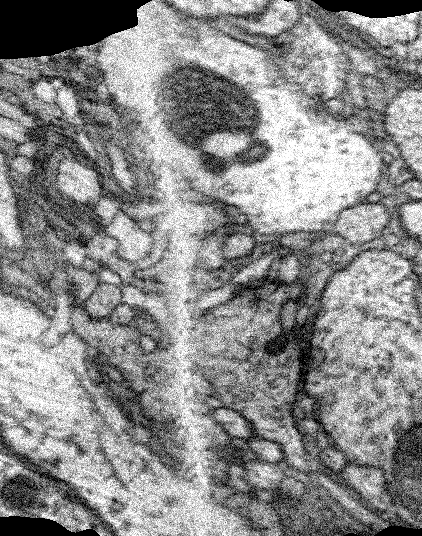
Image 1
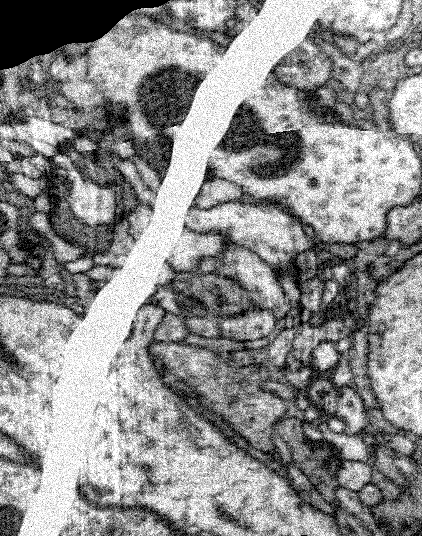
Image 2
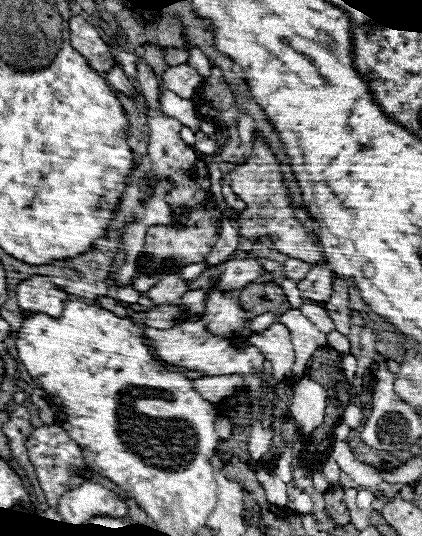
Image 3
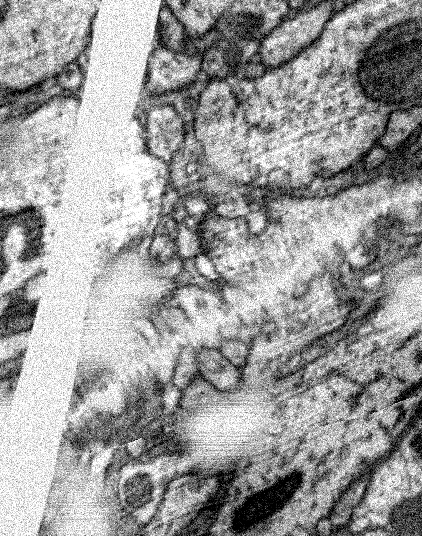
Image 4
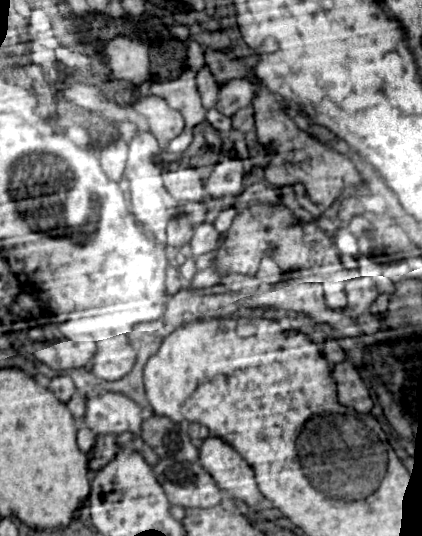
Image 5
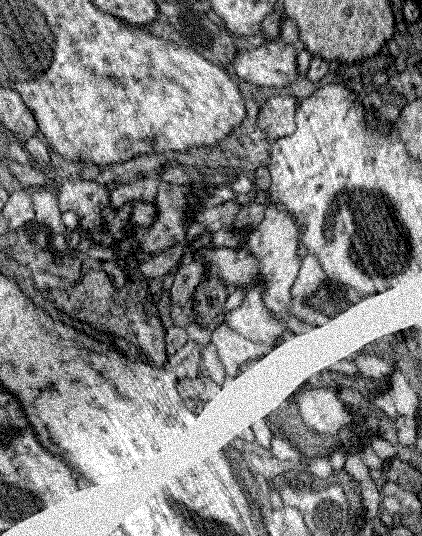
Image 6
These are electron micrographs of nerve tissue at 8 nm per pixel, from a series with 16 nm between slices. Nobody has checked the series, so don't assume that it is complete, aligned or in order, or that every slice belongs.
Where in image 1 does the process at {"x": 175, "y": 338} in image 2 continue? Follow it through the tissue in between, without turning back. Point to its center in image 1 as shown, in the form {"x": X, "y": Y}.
{"x": 122, "y": 314}

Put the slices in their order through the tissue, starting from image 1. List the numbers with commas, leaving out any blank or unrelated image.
1, 4, 5, 3, 6, 2

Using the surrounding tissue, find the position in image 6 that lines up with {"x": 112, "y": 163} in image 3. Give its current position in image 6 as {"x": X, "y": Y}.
{"x": 110, "y": 145}

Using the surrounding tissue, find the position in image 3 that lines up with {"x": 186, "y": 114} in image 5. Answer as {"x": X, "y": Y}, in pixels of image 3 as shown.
{"x": 289, "y": 324}

